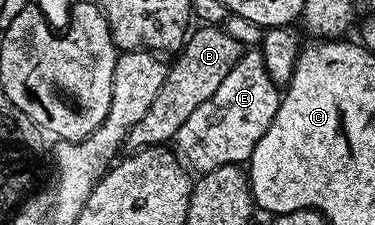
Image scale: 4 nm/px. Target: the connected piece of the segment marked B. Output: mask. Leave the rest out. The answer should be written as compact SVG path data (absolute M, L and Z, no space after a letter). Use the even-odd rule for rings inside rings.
M200 26L197 29L184 41L184 47L175 53L173 60L176 61L171 61L166 82L162 82L150 110L146 110L145 116L135 124L134 130L130 130L127 142L129 149L154 148L175 141L186 118L190 118L190 114L194 114L194 110L198 110L198 106L202 106L202 102L206 102L206 98L218 90L226 74L238 66L240 57L246 51L243 44L230 37L220 26Z

